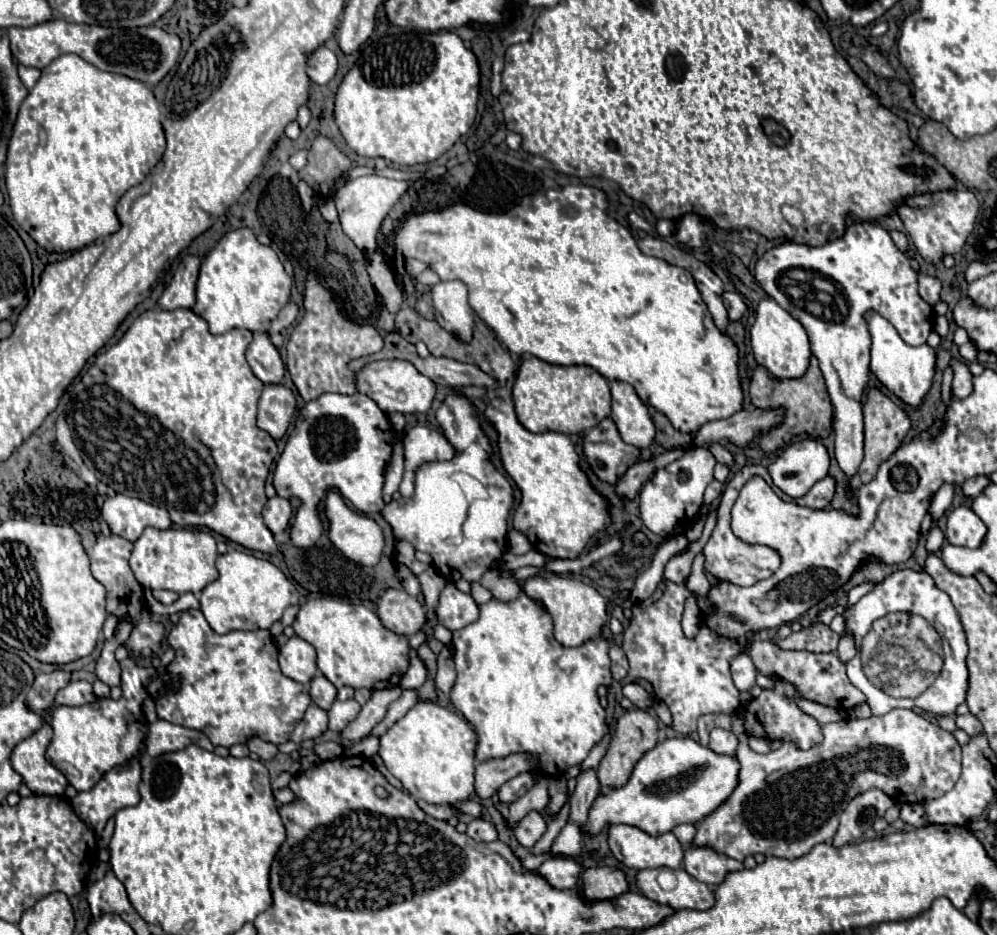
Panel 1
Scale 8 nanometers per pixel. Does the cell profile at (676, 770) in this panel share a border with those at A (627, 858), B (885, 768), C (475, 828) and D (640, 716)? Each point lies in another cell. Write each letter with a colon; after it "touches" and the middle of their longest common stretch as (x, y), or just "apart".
A: touches (637, 828)
B: touches (730, 794)
C: apart
D: touches (633, 769)

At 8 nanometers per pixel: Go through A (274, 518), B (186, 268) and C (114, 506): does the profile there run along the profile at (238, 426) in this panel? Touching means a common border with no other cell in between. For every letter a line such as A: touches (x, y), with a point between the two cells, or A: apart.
A: touches (263, 520)
B: touches (173, 308)
C: touches (147, 502)

